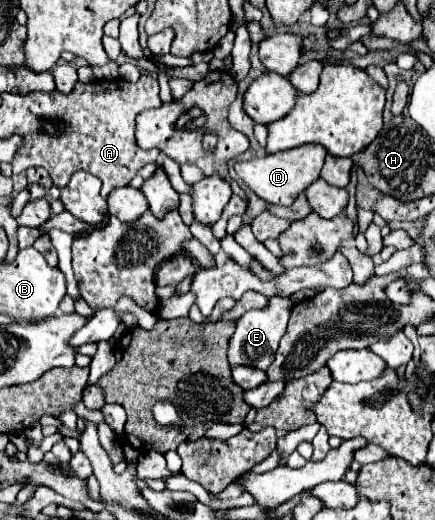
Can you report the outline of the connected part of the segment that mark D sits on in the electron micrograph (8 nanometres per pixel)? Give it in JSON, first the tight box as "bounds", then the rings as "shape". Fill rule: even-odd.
{"bounds":[234,145,328,205],"shape":[[[300,145],[294,149],[282,151],[282,153],[266,155],[262,159],[250,159],[250,161],[236,163],[234,169],[236,169],[238,177],[258,197],[266,199],[268,203],[276,203],[276,205],[292,205],[296,201],[296,197],[302,191],[306,191],[306,187],[320,177],[326,155],[328,155],[328,151],[322,145]]]}

